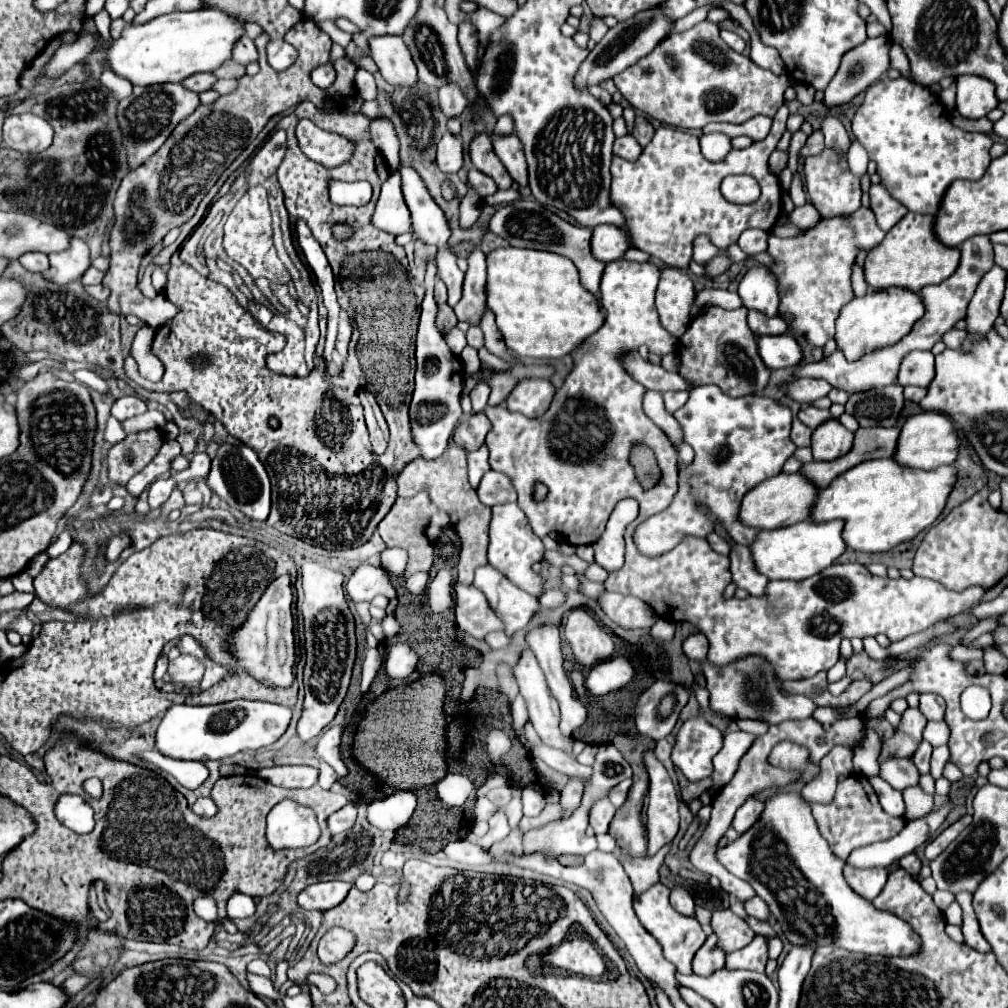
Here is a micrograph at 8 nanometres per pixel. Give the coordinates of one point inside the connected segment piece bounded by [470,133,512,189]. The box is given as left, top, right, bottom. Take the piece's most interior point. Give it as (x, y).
(483, 158)

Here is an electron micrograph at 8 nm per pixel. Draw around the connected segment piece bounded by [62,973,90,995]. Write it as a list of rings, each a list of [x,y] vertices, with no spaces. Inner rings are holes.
[[[70,975],[64,983],[62,983],[62,989],[66,989],[66,993],[70,993],[70,995],[74,995],[74,993],[78,993],[80,989],[84,989],[86,985],[88,985],[90,981],[86,979],[86,977],[82,977],[82,975]]]

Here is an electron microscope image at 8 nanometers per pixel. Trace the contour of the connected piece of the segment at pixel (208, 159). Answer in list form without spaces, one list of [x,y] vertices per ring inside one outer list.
[[[298,21],[298,25],[294,25],[284,35],[284,39],[298,51],[298,59],[292,67],[288,67],[286,71],[274,71],[266,61],[266,43],[270,41],[270,37],[268,33],[258,35],[254,39],[254,45],[258,50],[260,71],[254,77],[240,77],[238,87],[228,95],[220,95],[214,103],[198,105],[198,109],[192,115],[188,115],[184,121],[176,125],[168,141],[146,163],[142,163],[122,179],[114,201],[116,221],[112,225],[108,241],[110,269],[102,281],[102,285],[110,289],[110,297],[106,301],[110,313],[120,317],[136,315],[138,319],[150,319],[150,327],[154,329],[170,317],[174,317],[176,307],[165,295],[158,294],[155,299],[149,300],[136,287],[138,267],[148,249],[158,245],[170,229],[184,225],[196,213],[196,207],[204,199],[206,191],[210,191],[210,187],[218,181],[220,173],[246,149],[248,143],[256,139],[256,135],[274,115],[284,113],[286,109],[302,103],[304,99],[312,101],[316,107],[322,107],[326,97],[332,97],[334,103],[345,105],[344,103],[353,97],[348,95],[356,94],[356,65],[352,65],[348,57],[336,61],[338,79],[328,91],[318,89],[310,81],[310,71],[328,61],[332,47],[330,37],[314,21]]]

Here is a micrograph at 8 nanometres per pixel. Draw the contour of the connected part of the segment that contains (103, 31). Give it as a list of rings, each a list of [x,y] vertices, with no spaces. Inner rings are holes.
[[[103,9],[93,17],[93,20],[96,26],[97,33],[100,35],[104,44],[106,44],[111,40],[109,29],[112,20],[108,12],[105,9]]]

